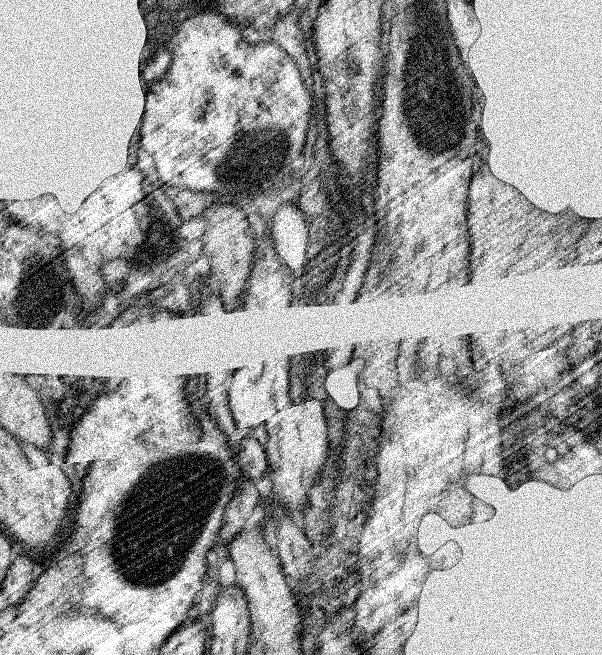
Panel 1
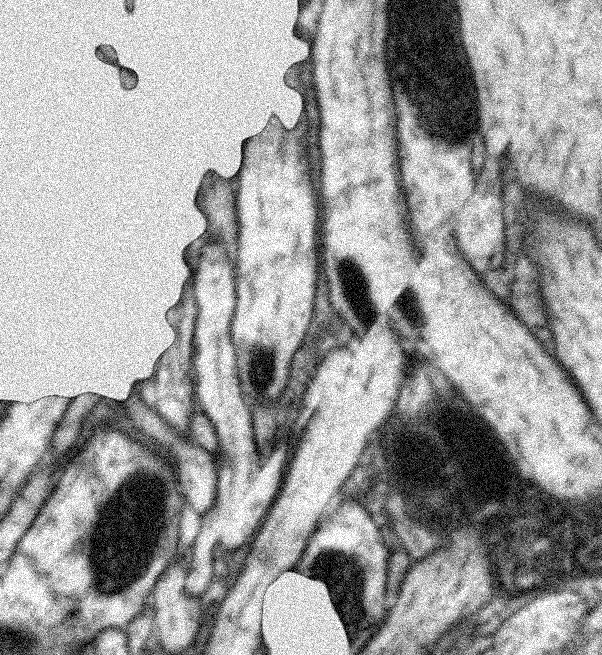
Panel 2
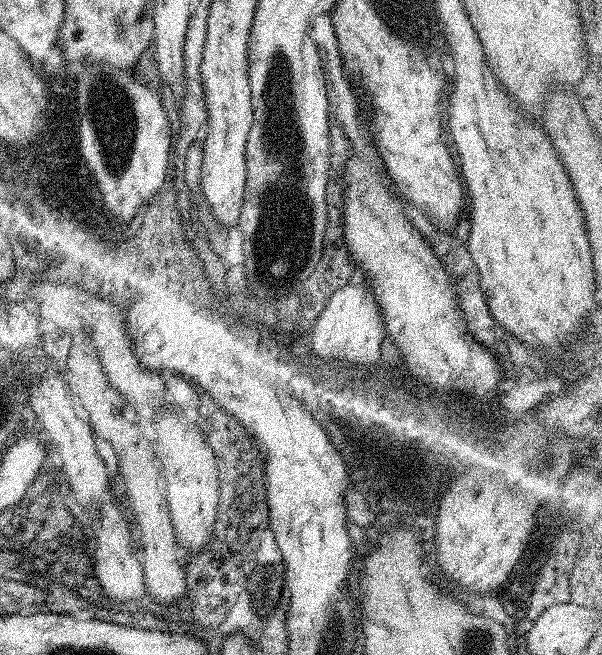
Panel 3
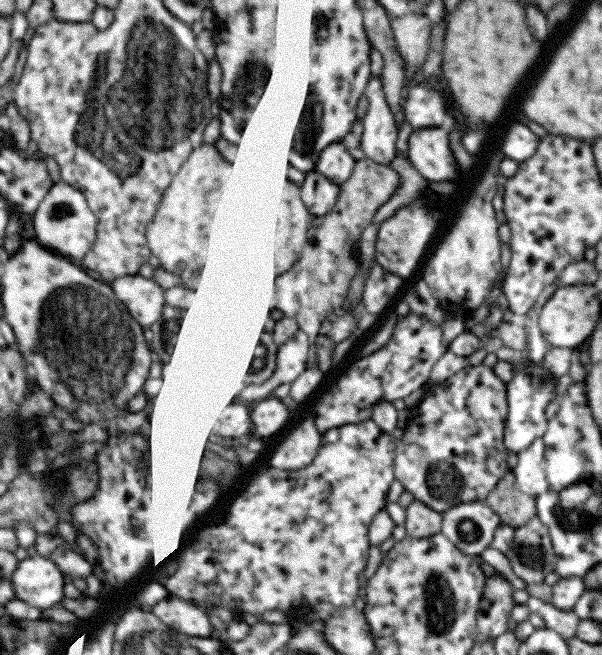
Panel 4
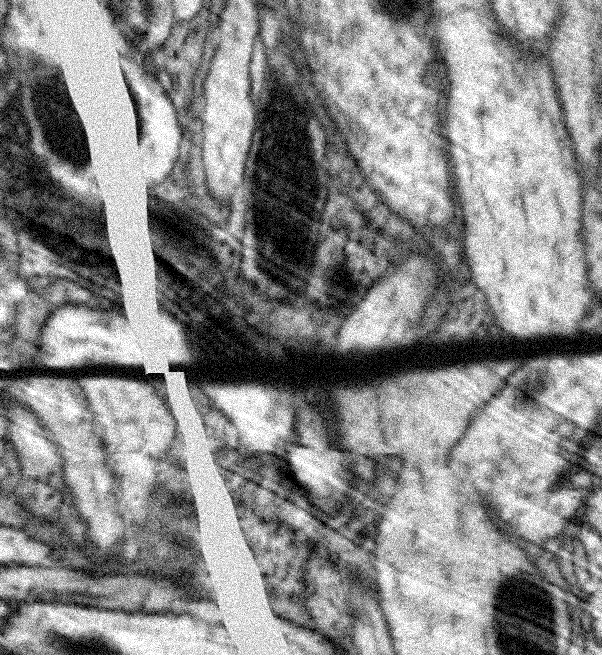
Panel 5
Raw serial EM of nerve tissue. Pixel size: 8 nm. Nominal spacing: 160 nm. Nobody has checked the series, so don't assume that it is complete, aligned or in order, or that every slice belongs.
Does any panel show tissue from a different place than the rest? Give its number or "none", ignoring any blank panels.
4

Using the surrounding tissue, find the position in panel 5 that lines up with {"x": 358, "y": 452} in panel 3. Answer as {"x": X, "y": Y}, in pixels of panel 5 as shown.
{"x": 346, "y": 401}

